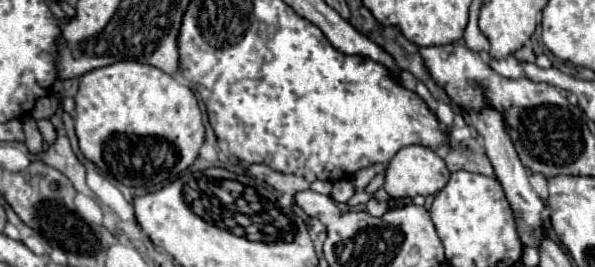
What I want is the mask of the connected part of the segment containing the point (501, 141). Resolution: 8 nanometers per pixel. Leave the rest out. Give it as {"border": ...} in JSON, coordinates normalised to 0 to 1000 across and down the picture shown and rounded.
{"border":[[[815,404],[805,434],[802,434],[802,464],[798,464],[802,494],[812,509],[812,539],[815,539],[815,569],[818,569],[818,592],[832,637],[832,667],[842,682],[845,712],[849,712],[849,734],[862,779],[862,801],[866,801],[866,831],[872,846],[872,876],[876,876],[876,906],[882,921],[896,921],[903,929],[906,921],[906,891],[909,891],[909,787],[916,779],[916,757],[906,742],[906,727],[896,712],[896,697],[889,689],[889,659],[886,659],[886,637],[879,629],[852,494],[849,494],[849,472],[845,472],[845,449],[839,434],[839,419],[825,412],[825,404]]]}

